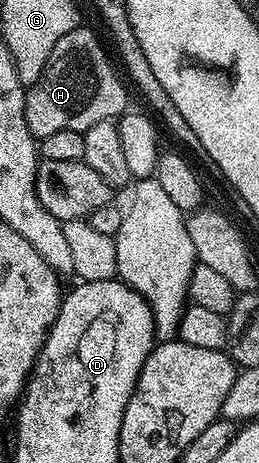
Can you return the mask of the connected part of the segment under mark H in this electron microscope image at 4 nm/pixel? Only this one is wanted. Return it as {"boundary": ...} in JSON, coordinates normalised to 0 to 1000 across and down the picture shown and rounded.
{"boundary":[[[305,54],[247,71],[247,80],[216,89],[216,106],[201,106],[201,123],[185,123],[170,140],[170,158],[154,158],[135,179],[112,181],[100,201],[93,253],[135,302],[154,305],[197,287],[232,287],[232,279],[324,287],[386,261],[452,259],[490,238],[494,225],[490,181],[459,147],[444,145],[425,138],[355,60]]]}

